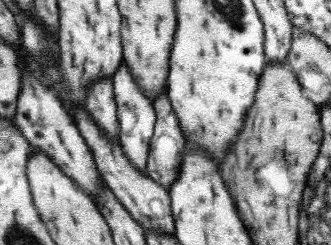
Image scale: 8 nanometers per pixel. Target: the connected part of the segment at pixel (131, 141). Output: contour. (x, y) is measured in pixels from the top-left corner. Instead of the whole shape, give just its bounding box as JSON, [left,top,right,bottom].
[113,62,157,173]

